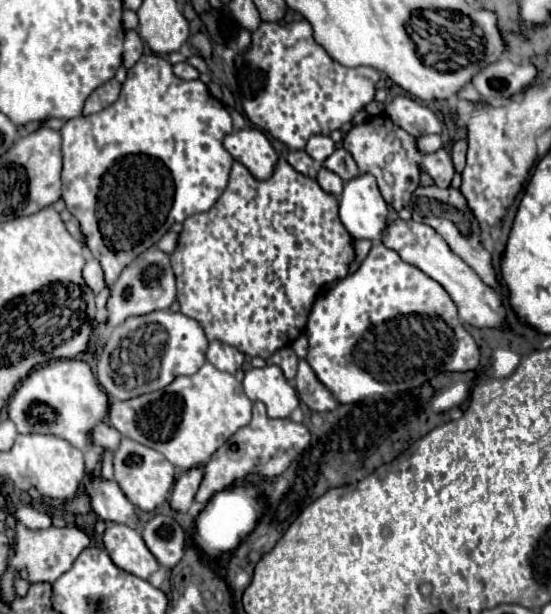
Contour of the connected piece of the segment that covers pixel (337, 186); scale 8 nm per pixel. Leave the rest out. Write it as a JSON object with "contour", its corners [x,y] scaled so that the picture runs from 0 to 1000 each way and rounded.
{"contour":[[[586,272],[579,275],[575,298],[583,301],[583,308],[586,308],[590,314],[601,314],[601,318],[608,318],[608,321],[615,321],[615,314],[623,311],[623,295],[619,295],[619,288],[615,288],[612,282],[604,282],[604,279],[586,275]]]}

